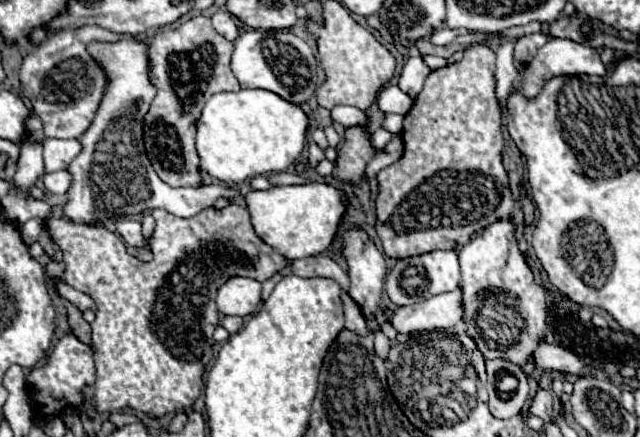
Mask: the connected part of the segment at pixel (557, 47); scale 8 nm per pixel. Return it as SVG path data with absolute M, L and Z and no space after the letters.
M552 38L548 44L544 44L542 48L538 48L536 56L528 62L528 66L524 68L522 74L522 84L520 90L526 98L534 98L542 92L544 84L550 78L556 76L576 76L576 74L590 74L590 76L604 76L606 74L606 66L600 60L600 54L596 50L592 50L590 46L584 44L576 44L574 40L562 40L562 38Z

